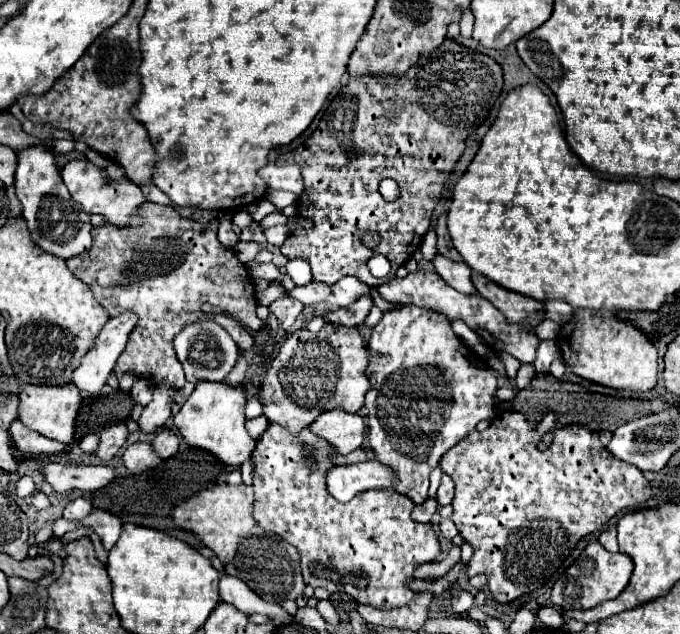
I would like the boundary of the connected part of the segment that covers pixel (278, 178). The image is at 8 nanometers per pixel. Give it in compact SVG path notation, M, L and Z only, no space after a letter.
M266 165L260 169L260 177L268 183L270 189L282 189L282 191L290 191L296 195L304 191L304 181L296 165L286 165L286 167Z

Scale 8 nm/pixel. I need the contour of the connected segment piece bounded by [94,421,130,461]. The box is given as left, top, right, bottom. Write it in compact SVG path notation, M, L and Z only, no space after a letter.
M122 421L122 423L116 423L116 425L112 425L112 427L108 427L108 429L104 429L102 433L100 433L100 447L94 451L100 459L112 459L116 453L118 453L118 449L126 443L126 439L128 439L128 427L126 427L126 423Z

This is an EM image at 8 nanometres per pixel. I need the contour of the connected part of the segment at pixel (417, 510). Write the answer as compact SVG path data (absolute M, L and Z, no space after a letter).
M428 499L428 501L424 501L424 503L420 503L420 505L414 507L412 519L414 521L420 521L420 523L428 523L428 521L434 519L436 509L438 509L438 503L434 499Z

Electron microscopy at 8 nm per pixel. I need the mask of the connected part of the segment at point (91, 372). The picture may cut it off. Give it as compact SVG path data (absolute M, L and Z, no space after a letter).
M124 311L118 317L112 317L100 331L96 345L88 351L88 357L84 357L84 361L72 375L72 383L88 393L100 391L136 325L138 315L134 311Z

